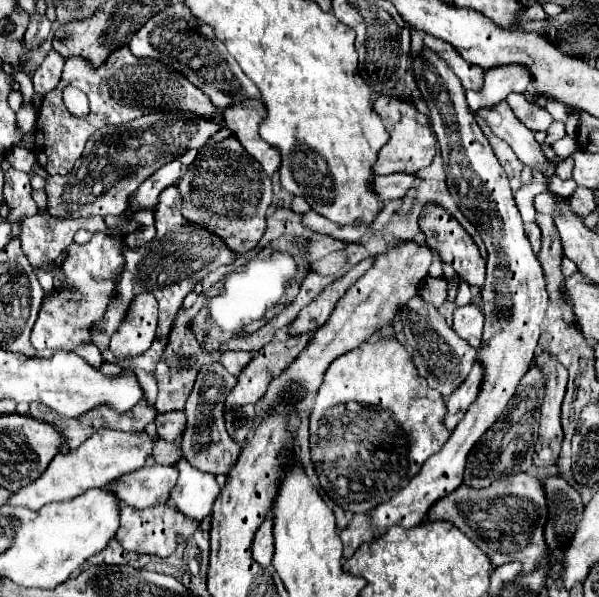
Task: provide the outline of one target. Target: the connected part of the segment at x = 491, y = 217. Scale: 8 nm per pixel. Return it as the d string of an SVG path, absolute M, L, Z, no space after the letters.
M424 49L416 63L414 63L414 77L416 83L424 95L424 101L430 109L430 119L434 123L436 129L436 137L442 149L442 159L444 159L444 171L446 171L446 181L452 193L460 193L462 201L462 213L470 219L470 223L476 225L486 249L488 249L488 265L486 265L486 283L482 285L480 293L482 293L482 307L486 313L486 321L484 321L484 339L482 339L482 347L478 353L478 361L484 365L484 383L482 383L482 391L478 395L478 399L470 405L470 409L466 411L466 415L462 417L462 421L456 425L456 429L452 431L450 439L446 441L446 445L434 455L430 457L430 461L426 461L426 465L422 465L422 473L418 473L418 477L414 477L414 481L410 481L410 485L406 485L406 489L402 489L402 493L396 493L390 501L378 505L378 509L372 509L368 515L372 519L374 529L388 529L392 525L398 525L402 529L410 529L418 523L424 521L428 509L434 505L434 501L438 501L440 497L444 497L446 493L452 493L454 489L458 489L458 485L462 485L462 473L464 473L464 457L468 455L468 451L474 447L474 443L482 437L482 433L486 433L486 429L490 429L490 425L500 417L500 413L506 409L508 401L512 399L512 395L516 393L516 387L520 383L520 379L524 377L524 373L530 369L532 359L534 359L534 351L538 345L538 337L542 333L542 321L544 321L544 313L548 307L548 291L546 291L546 281L544 281L544 273L540 267L538 257L532 251L532 245L524 233L522 227L522 217L516 209L510 185L508 185L508 177L504 173L504 169L500 167L488 139L484 137L482 129L478 127L474 113L470 111L470 107L466 105L466 89L462 89L462 83L458 81L458 77L452 73L452 69L434 53L430 53L428 49Z

